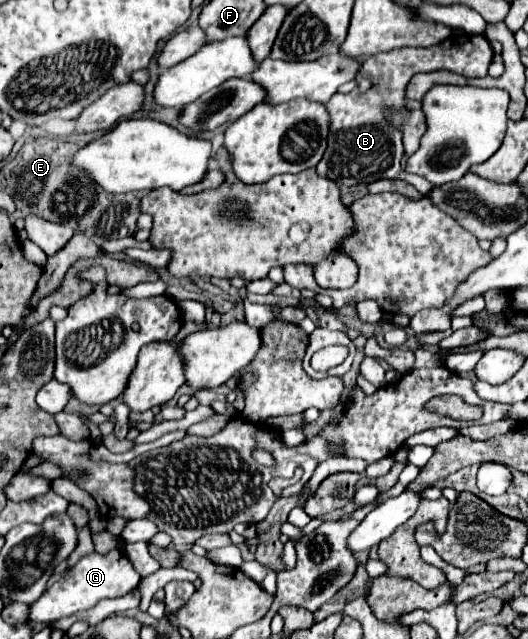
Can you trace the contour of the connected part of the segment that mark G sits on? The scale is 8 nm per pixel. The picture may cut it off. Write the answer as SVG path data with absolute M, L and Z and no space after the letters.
M114 549L106 555L100 553L90 553L86 557L82 557L74 567L70 567L58 581L54 581L44 595L30 605L30 613L28 613L28 621L32 623L52 623L56 619L62 617L70 617L78 611L86 611L92 609L98 601L102 599L114 599L114 597L122 597L130 591L134 591L140 583L140 575L134 571L132 563L126 559L126 555L122 555L122 551Z

